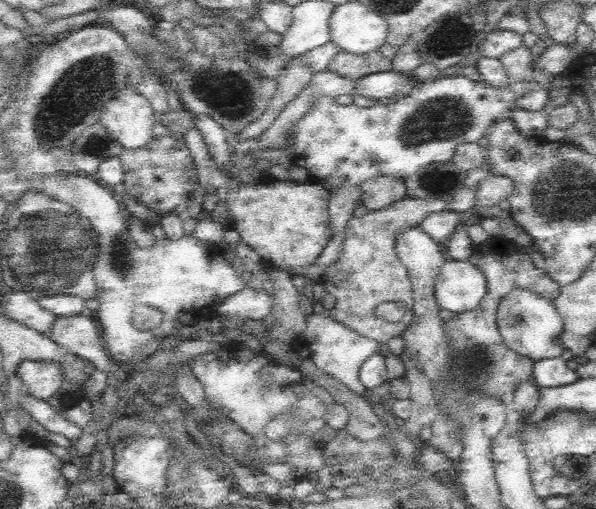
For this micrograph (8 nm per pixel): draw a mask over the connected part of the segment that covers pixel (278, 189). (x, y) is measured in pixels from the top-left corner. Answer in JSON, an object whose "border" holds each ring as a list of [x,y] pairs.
{"border":[[[231,179],[227,189],[227,205],[231,211],[229,227],[237,229],[241,239],[251,245],[263,261],[289,271],[293,277],[305,275],[305,271],[313,267],[335,233],[329,215],[331,193],[317,181],[297,183],[293,179],[275,179],[267,185],[243,185]]]}

